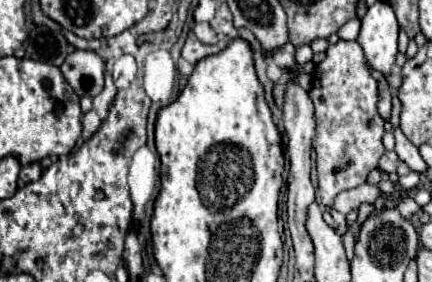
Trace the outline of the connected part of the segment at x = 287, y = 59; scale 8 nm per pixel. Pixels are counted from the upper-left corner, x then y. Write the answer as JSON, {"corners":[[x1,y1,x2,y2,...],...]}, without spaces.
{"corners":[[286,43,284,47,276,49,274,55,272,55,272,59,274,59,280,67,296,67,296,69,298,69,298,65,296,65,296,61,294,61,294,45,292,45,292,43]]}

